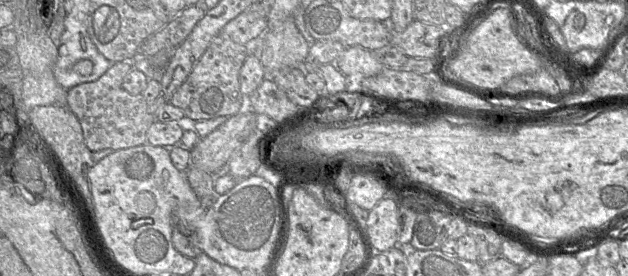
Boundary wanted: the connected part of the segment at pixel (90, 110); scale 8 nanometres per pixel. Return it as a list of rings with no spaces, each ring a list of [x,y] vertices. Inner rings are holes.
[[[130,61],[112,63],[98,80],[67,90],[67,106],[77,117],[85,144],[91,152],[105,148],[119,150],[147,143],[147,131],[156,119],[149,112],[149,104],[142,94],[132,95],[122,87],[124,77],[132,69]]]

